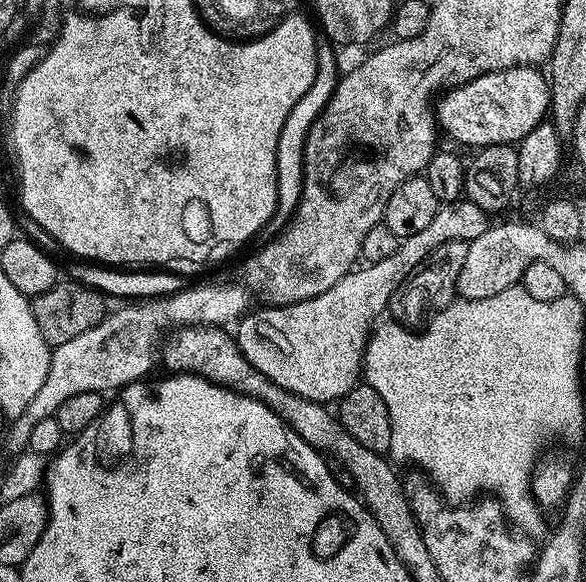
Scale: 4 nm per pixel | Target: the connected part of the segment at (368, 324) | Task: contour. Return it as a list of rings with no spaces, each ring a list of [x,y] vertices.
[[[467,198],[461,201],[450,202],[447,206],[446,203],[439,205],[436,216],[432,216],[430,223],[416,232],[416,236],[401,239],[392,256],[359,265],[340,280],[336,280],[336,284],[332,284],[328,292],[320,292],[320,296],[312,296],[299,302],[266,304],[263,310],[255,309],[247,313],[236,326],[236,341],[244,360],[248,360],[248,364],[257,368],[264,377],[290,394],[323,404],[337,403],[352,387],[359,385],[366,361],[366,344],[376,323],[387,313],[394,293],[418,271],[422,261],[436,248],[440,248],[445,242],[469,243],[487,231],[490,216],[486,210],[472,204]]]

